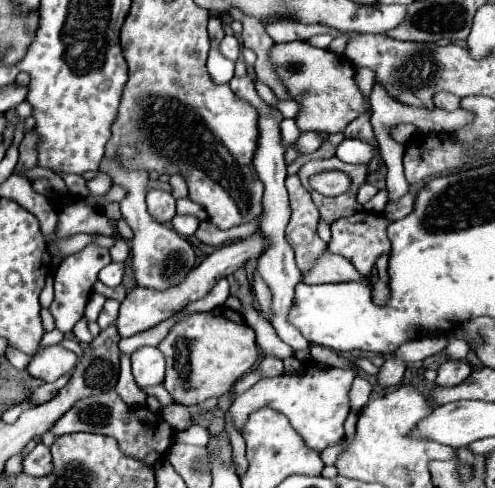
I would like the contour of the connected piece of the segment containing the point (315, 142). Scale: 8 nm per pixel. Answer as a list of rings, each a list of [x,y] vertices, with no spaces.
[[[309,131],[309,133],[303,133],[295,143],[291,143],[297,151],[299,151],[299,155],[307,155],[307,153],[313,153],[313,151],[317,151],[319,147],[321,147],[321,135],[319,135],[319,131],[315,133],[315,131]]]

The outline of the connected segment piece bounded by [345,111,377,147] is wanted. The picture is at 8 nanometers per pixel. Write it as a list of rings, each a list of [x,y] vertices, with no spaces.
[[[365,111],[363,115],[359,115],[355,121],[351,121],[345,129],[345,137],[357,137],[357,139],[365,139],[369,143],[373,143],[377,147],[377,141],[373,137],[373,129],[369,123],[369,111]]]

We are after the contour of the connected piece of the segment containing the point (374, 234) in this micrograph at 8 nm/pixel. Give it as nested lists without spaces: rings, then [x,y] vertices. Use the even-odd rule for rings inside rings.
[[[357,211],[351,217],[343,217],[343,219],[337,219],[335,223],[331,223],[331,241],[327,247],[331,253],[337,253],[337,255],[343,255],[345,259],[349,259],[359,273],[371,273],[375,259],[381,253],[389,253],[389,249],[391,249],[391,243],[387,239],[387,231],[385,231],[387,225],[389,225],[389,221],[377,213]]]

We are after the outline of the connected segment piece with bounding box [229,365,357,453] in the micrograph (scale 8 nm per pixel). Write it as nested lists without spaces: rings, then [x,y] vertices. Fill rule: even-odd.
[[[307,365],[305,371],[295,377],[281,375],[281,377],[261,379],[249,391],[235,397],[233,405],[229,407],[229,413],[235,421],[237,431],[241,431],[241,427],[251,411],[257,411],[259,407],[265,407],[265,405],[275,411],[281,411],[289,419],[291,427],[301,435],[305,445],[309,449],[313,449],[315,453],[321,453],[325,447],[339,445],[339,441],[345,437],[343,423],[349,415],[347,393],[351,389],[355,375],[357,375],[355,369],[337,369],[337,367],[317,369],[317,367]],[[239,417],[241,417],[241,423],[237,421]]]

